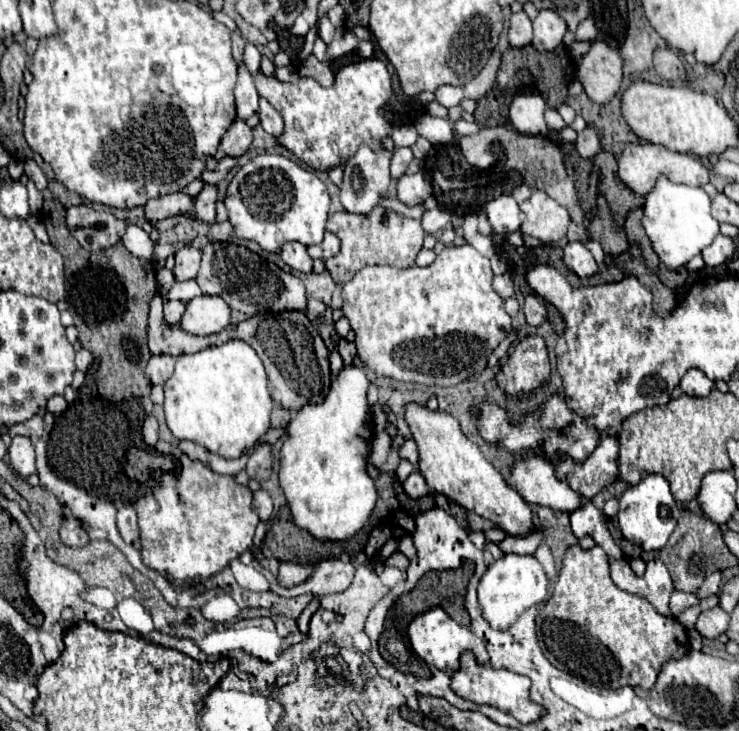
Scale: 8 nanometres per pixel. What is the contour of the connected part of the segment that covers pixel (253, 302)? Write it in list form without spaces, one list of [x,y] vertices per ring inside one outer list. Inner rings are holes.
[[[210,242],[202,248],[202,268],[198,272],[198,286],[202,294],[222,296],[230,308],[254,316],[258,312],[306,312],[306,288],[298,276],[280,270],[276,264],[254,254],[246,246],[230,242]]]

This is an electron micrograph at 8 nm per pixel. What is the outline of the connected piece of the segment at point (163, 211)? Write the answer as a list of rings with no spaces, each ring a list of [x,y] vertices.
[[[176,192],[176,194],[168,194],[156,200],[150,200],[146,206],[146,218],[152,220],[164,220],[164,218],[172,218],[178,214],[192,214],[194,210],[194,198],[184,194],[184,192]]]

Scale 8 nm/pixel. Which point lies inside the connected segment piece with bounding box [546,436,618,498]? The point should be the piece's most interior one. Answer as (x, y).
(598, 470)

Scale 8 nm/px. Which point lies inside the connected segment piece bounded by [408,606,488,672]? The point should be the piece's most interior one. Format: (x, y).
(435, 637)

